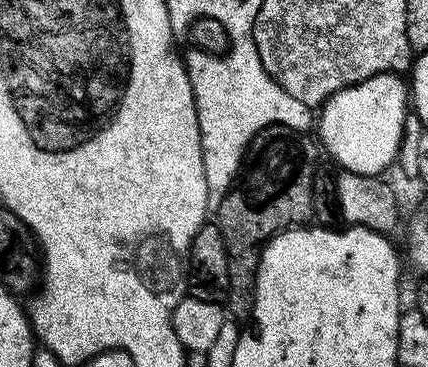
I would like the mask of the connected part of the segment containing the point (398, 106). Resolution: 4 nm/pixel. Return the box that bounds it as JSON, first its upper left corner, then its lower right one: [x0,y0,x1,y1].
[317,73,409,177]

